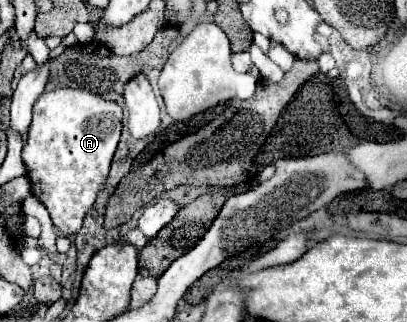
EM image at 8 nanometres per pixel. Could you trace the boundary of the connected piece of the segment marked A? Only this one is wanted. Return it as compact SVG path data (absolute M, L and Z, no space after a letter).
M61 87L51 93L43 93L33 105L33 123L29 127L27 143L23 147L23 161L27 167L27 177L31 181L31 193L47 207L53 225L65 235L75 235L87 211L93 207L97 193L107 181L111 159L115 155L119 133L121 133L121 107L113 101L105 101L85 89Z

